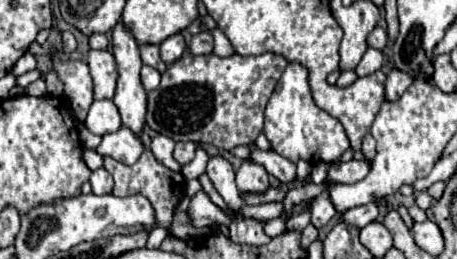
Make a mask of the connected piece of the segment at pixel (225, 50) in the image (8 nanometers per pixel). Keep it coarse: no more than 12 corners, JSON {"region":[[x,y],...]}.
{"region":[[219,29],[211,33],[215,37],[215,55],[235,55],[231,41]]}

